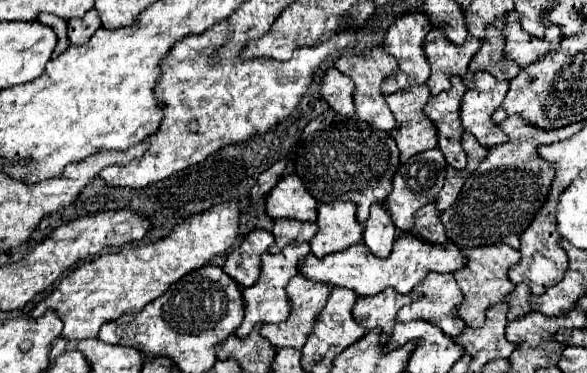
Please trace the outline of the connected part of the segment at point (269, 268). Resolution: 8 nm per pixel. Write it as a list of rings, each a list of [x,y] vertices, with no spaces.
[[[292,242],[288,244],[282,252],[278,254],[264,254],[262,256],[262,274],[258,278],[258,282],[250,288],[242,288],[242,294],[244,294],[244,300],[246,300],[246,316],[238,328],[238,336],[244,338],[252,332],[252,328],[256,326],[256,322],[282,322],[290,316],[292,312],[292,302],[286,294],[286,284],[290,282],[292,276],[298,274],[298,266],[300,262],[310,254],[310,244],[308,242]]]

